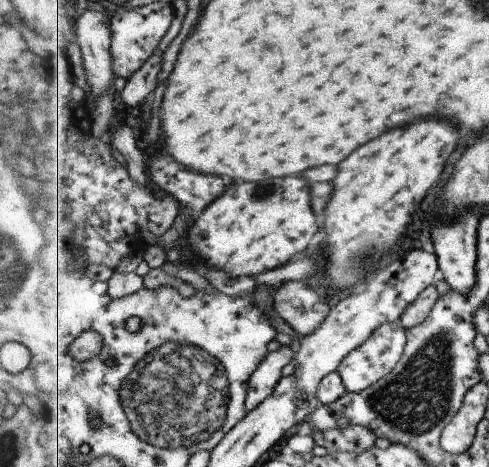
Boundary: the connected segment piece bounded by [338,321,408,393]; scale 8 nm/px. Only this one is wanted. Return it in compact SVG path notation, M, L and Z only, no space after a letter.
M399 321L383 324L383 327L379 327L363 346L359 346L357 350L345 357L338 371L349 393L363 392L393 372L405 352L408 339L406 330Z

